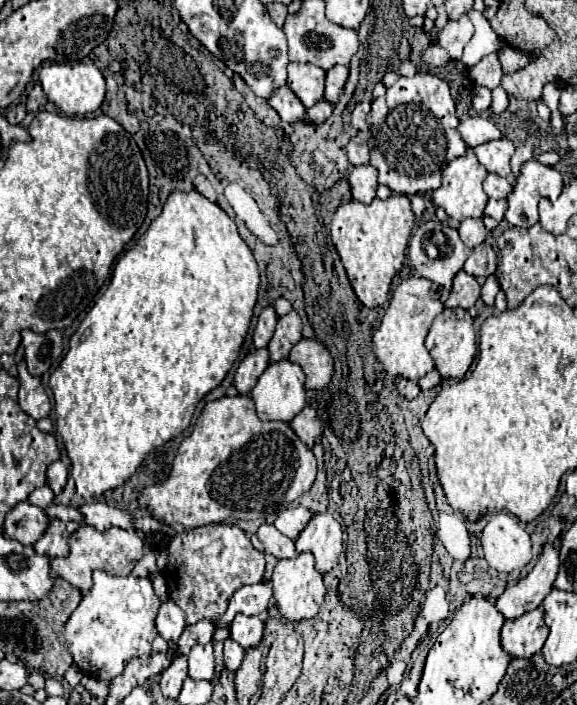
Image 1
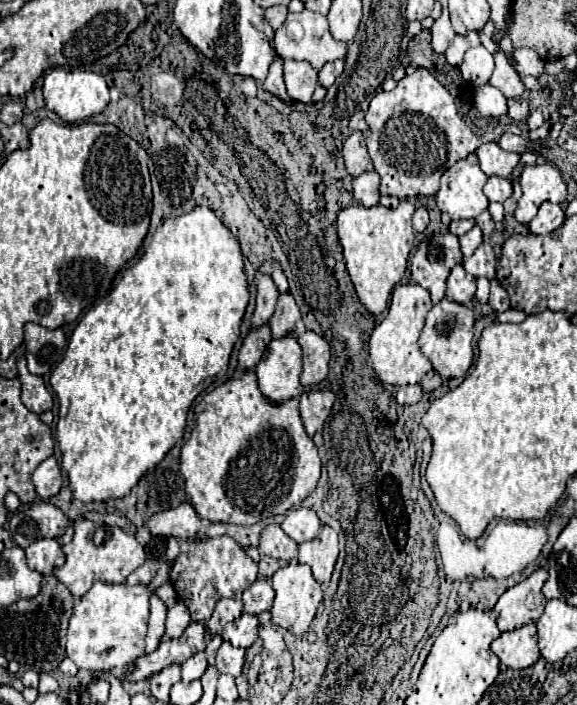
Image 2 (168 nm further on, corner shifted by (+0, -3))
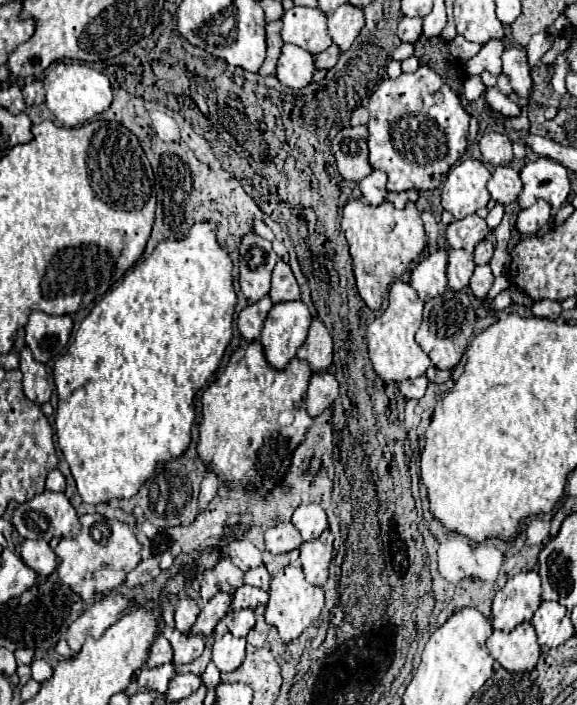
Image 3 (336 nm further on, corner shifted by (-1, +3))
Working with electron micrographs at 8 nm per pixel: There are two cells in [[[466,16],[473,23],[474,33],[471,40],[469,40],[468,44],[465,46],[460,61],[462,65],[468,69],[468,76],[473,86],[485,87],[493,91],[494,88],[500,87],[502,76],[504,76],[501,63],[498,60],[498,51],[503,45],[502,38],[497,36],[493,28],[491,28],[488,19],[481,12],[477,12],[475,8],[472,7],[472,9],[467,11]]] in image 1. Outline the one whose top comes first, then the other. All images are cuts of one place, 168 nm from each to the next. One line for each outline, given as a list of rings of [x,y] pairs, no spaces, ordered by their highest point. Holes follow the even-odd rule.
[[[472,7],[472,9],[466,12],[466,16],[473,23],[474,33],[465,46],[460,61],[466,69],[471,69],[485,56],[498,53],[503,45],[503,41],[493,31],[488,19],[481,12],[477,12]]]
[[[498,53],[489,54],[482,58],[479,63],[468,69],[468,76],[475,87],[485,87],[490,91],[500,87],[504,72],[498,60]]]

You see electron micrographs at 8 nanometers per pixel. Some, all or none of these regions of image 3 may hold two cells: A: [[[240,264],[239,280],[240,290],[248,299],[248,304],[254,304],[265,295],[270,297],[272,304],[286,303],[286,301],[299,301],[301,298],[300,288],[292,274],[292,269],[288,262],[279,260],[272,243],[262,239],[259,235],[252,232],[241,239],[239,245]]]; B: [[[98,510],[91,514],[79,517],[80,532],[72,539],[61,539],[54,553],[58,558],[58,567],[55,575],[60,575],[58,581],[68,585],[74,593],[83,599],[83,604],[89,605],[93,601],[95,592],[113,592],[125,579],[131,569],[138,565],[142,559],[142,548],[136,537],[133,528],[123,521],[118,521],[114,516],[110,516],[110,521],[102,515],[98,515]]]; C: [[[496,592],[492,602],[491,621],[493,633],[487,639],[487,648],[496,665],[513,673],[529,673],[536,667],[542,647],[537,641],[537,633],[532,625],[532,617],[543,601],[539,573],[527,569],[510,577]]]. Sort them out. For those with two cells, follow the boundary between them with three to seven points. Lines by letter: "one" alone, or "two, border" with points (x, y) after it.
A: two, border (278, 259), (271, 271), (268, 294)
B: one
C: two, border (530, 622), (522, 622), (509, 631), (493, 630)

